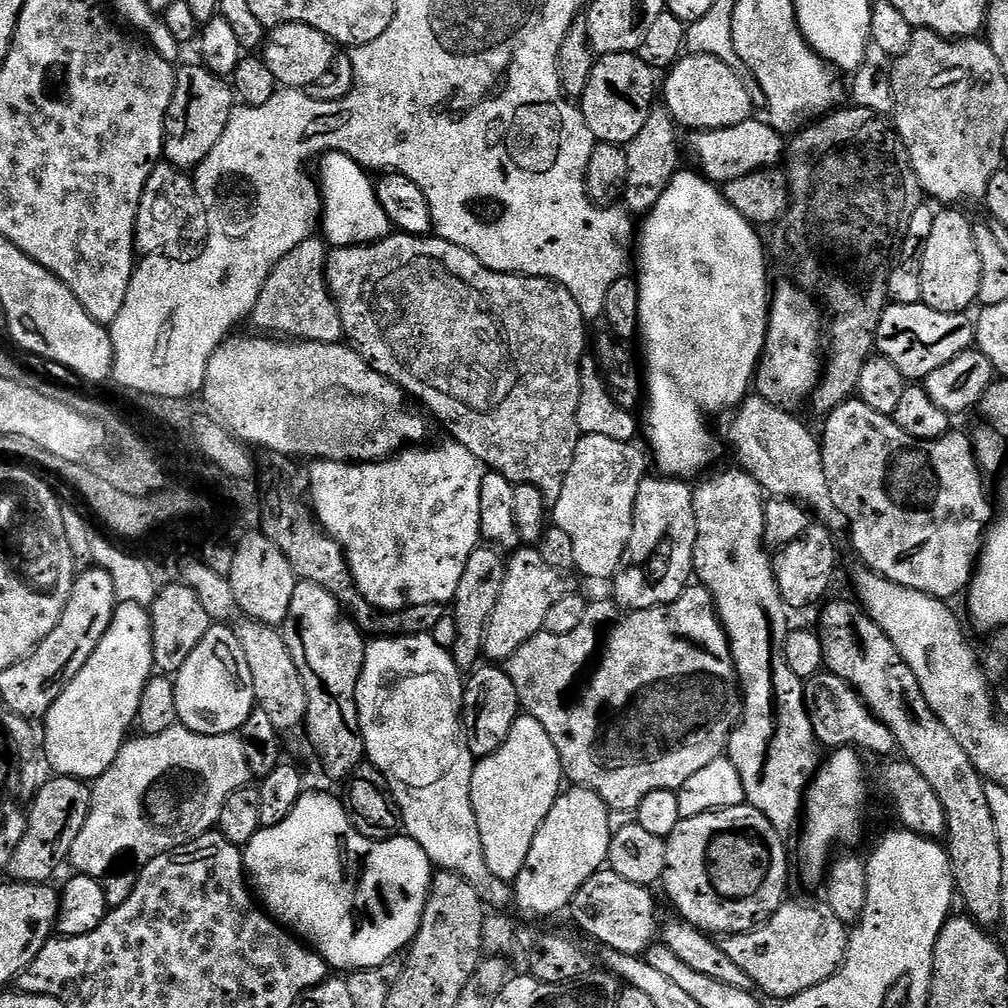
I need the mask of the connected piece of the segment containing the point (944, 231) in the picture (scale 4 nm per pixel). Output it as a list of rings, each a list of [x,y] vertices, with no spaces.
[[[944,206],[937,211],[930,238],[924,243],[924,253],[920,263],[920,281],[922,282],[921,304],[930,306],[930,310],[942,310],[942,314],[968,312],[971,304],[978,301],[978,281],[982,278],[982,262],[978,259],[978,245],[974,242],[973,221],[967,220],[956,206]]]

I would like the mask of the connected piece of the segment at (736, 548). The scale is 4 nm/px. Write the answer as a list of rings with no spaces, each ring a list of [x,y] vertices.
[[[733,466],[725,472],[720,472],[717,476],[705,475],[699,481],[700,485],[695,485],[692,493],[692,505],[694,506],[694,518],[696,519],[696,537],[694,538],[694,546],[692,547],[692,570],[695,579],[709,592],[712,601],[716,607],[716,615],[720,617],[720,625],[724,628],[724,633],[728,636],[728,645],[732,651],[732,661],[736,667],[736,678],[742,693],[742,711],[740,713],[740,722],[737,724],[732,736],[728,739],[727,759],[731,760],[734,770],[738,770],[738,778],[742,778],[742,790],[744,791],[744,799],[747,803],[754,806],[754,810],[758,810],[762,814],[766,814],[766,822],[770,822],[770,826],[774,826],[774,830],[778,830],[778,834],[785,842],[791,841],[801,831],[802,813],[806,808],[806,793],[808,785],[812,783],[815,775],[820,770],[822,763],[822,745],[816,739],[814,734],[814,726],[810,726],[810,718],[806,714],[806,706],[804,705],[804,681],[798,678],[798,674],[794,674],[794,670],[790,670],[790,666],[786,662],[786,654],[784,647],[786,646],[786,638],[790,631],[790,623],[788,624],[789,609],[786,607],[783,598],[780,597],[780,591],[776,585],[774,578],[774,570],[772,569],[773,557],[770,555],[769,549],[764,546],[764,501],[766,493],[760,487],[760,483],[743,468]]]

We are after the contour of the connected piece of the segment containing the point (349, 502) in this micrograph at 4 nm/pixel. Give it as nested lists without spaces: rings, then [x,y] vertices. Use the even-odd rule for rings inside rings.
[[[445,439],[441,448],[408,446],[386,460],[318,460],[307,469],[307,495],[320,528],[337,540],[348,556],[358,590],[375,608],[396,612],[409,604],[451,603],[470,554],[481,543],[480,490],[486,471],[466,446]]]

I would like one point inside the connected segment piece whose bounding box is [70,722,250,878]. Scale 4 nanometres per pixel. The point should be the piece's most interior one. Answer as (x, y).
(161, 791)

